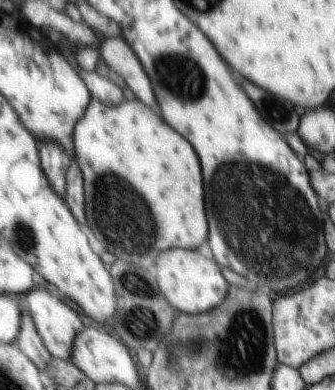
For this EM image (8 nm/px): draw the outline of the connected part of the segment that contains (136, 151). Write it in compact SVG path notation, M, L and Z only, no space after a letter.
M92 98L89 108L86 110L85 116L78 122L74 132L75 156L78 163L82 166L85 182L87 186L87 210L89 210L89 226L93 226L94 234L107 244L107 248L111 250L118 259L145 265L150 269L155 269L158 258L161 253L170 251L171 249L187 249L195 250L201 248L205 242L210 240L210 215L208 214L208 206L206 198L208 197L205 190L205 173L202 167L202 159L194 143L190 141L183 133L179 132L174 126L166 121L163 114L157 114L155 110L151 110L147 103L140 99L127 100L118 105L104 103L99 99Z

